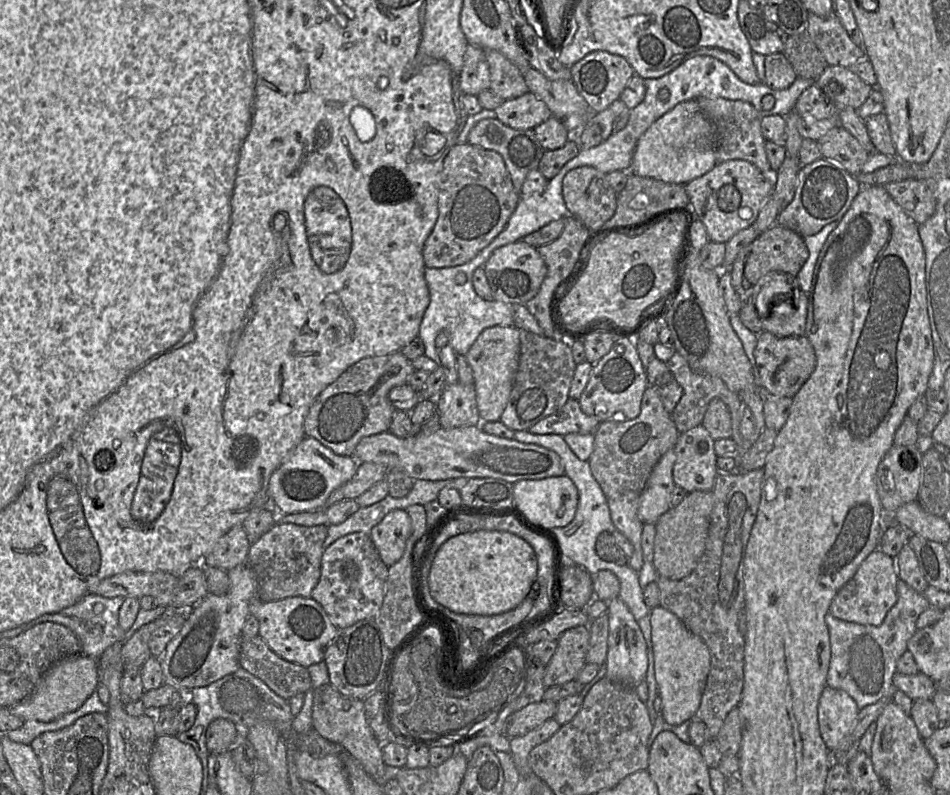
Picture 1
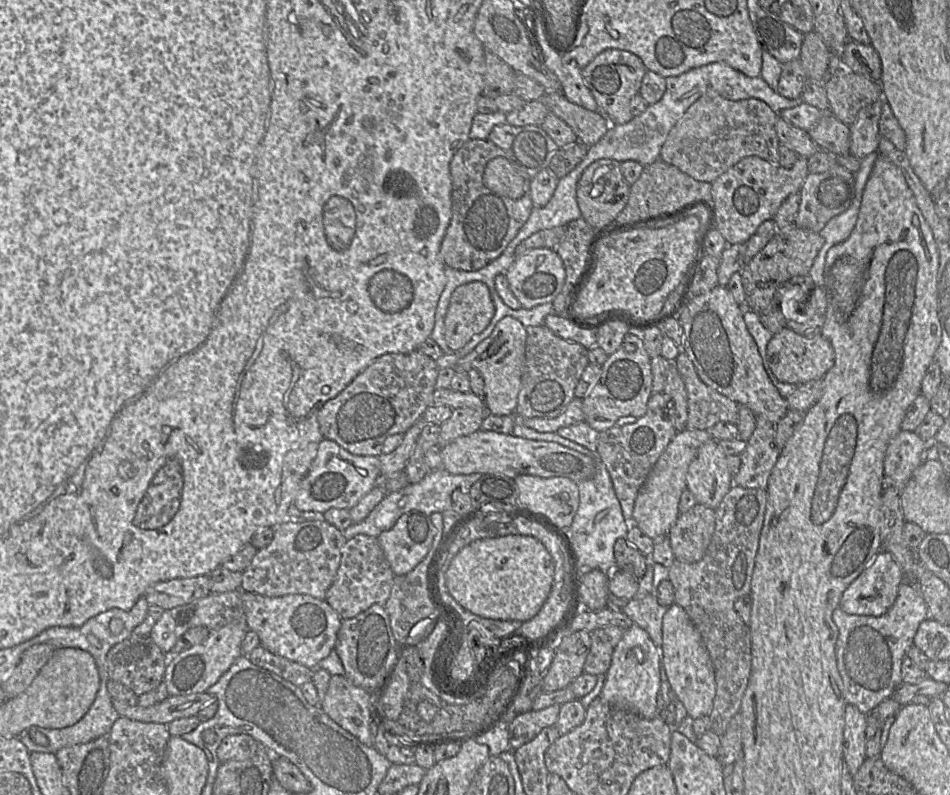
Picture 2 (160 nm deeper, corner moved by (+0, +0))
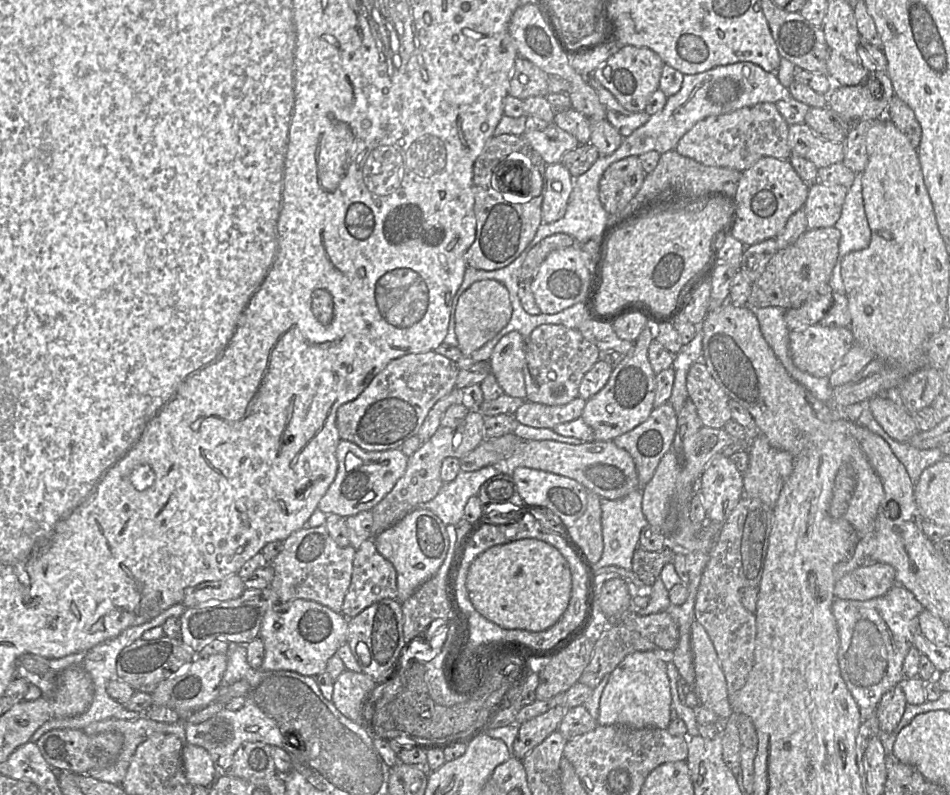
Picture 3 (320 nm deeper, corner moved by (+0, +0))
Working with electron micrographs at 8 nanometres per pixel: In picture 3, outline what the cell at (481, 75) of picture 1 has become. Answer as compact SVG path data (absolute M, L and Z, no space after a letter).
M517 57L510 79L508 95L525 100L533 96L545 97L548 91L549 75L523 57Z

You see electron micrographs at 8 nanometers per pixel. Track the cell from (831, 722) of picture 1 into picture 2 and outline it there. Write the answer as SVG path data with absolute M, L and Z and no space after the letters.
M847 704L843 742L843 761L852 775L856 774L867 759L867 718L856 706Z

